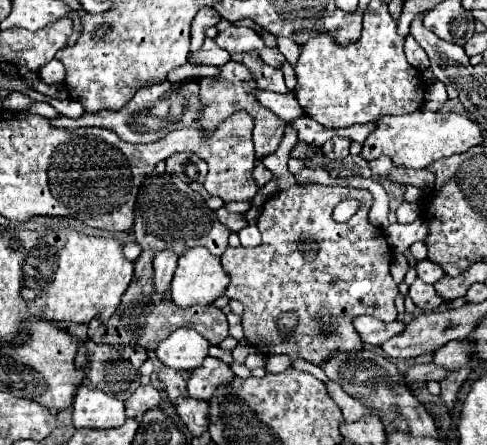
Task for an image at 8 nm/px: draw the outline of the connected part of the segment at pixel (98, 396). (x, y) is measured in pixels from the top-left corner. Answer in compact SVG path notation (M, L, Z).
M83 382L75 394L73 402L73 426L79 428L117 428L127 420L123 402L117 400L115 396L109 396L101 390L95 390L89 382Z

